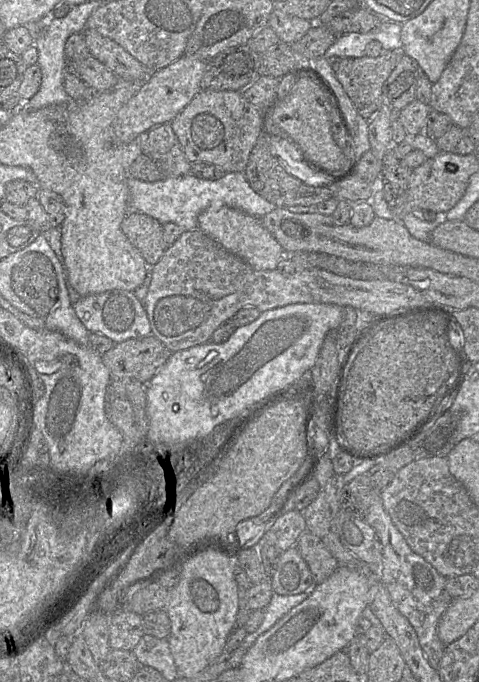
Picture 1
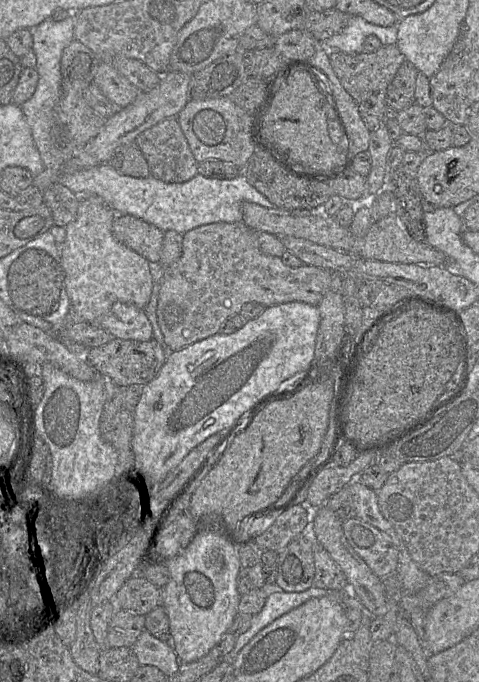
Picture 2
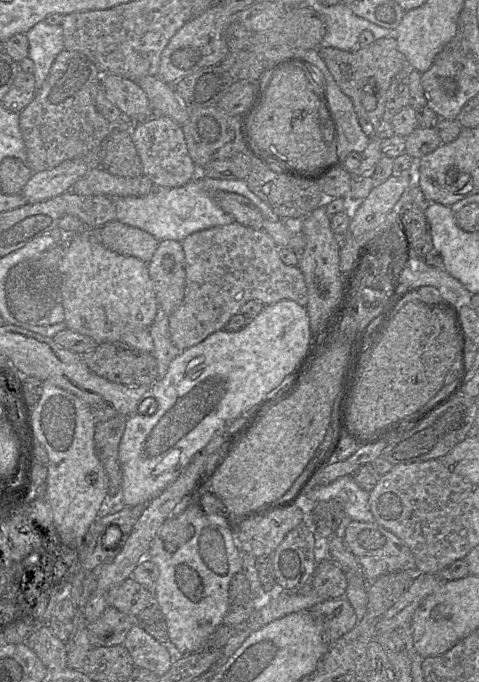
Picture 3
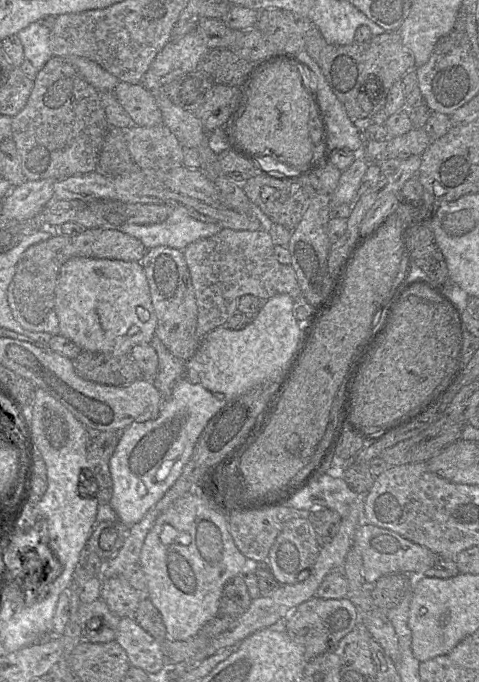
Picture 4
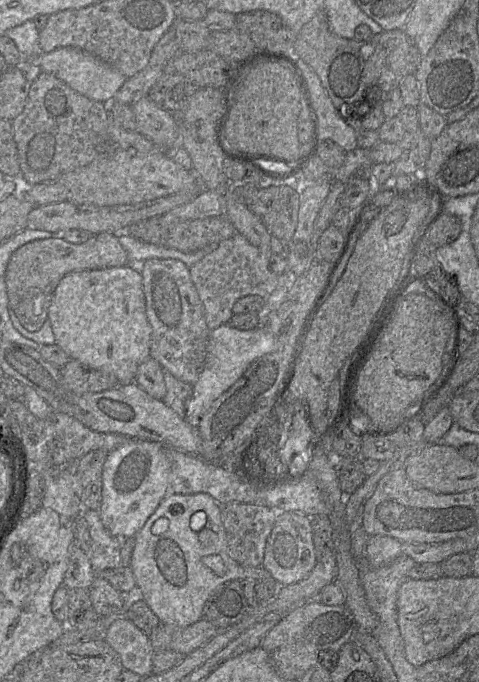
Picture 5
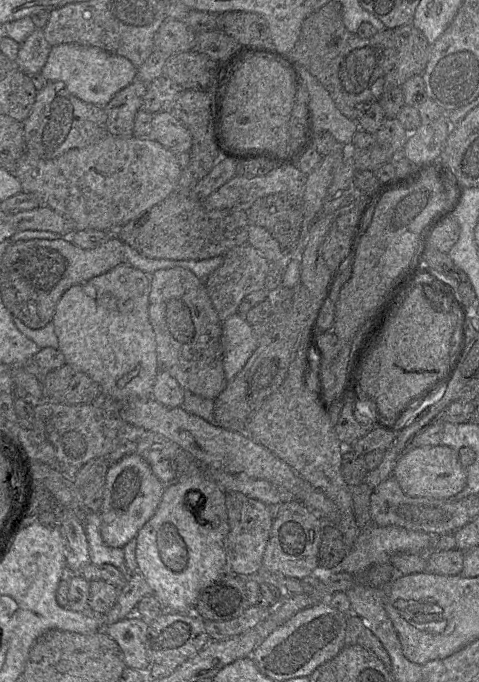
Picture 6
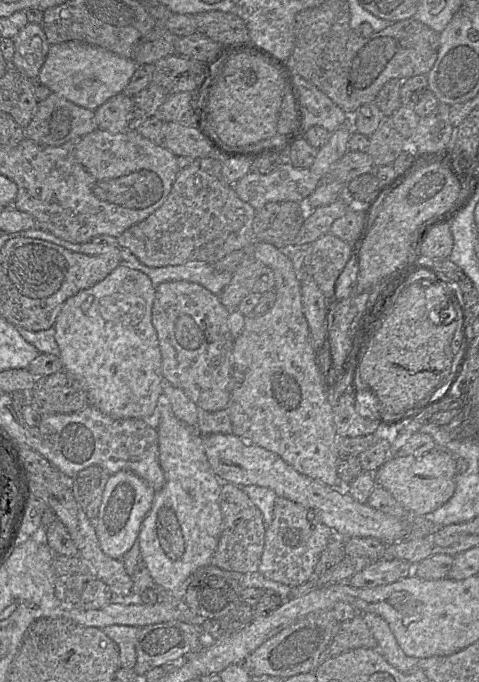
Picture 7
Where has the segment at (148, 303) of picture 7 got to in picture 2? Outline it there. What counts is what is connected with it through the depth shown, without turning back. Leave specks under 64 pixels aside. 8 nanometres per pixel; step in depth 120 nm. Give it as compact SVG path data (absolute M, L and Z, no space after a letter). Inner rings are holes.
M80 195L76 217L65 226L65 240L59 248L64 286L72 307L72 323L95 324L95 320L115 302L144 309L150 300L153 264L114 237L112 224L116 216L117 213L100 197Z

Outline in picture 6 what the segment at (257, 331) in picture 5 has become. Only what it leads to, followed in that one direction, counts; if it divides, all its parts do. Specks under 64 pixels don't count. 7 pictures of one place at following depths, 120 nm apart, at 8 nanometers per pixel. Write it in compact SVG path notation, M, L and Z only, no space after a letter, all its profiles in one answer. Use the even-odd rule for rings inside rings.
M234 314L222 323L223 369L227 382L244 367L258 347L256 330L246 322L244 315Z

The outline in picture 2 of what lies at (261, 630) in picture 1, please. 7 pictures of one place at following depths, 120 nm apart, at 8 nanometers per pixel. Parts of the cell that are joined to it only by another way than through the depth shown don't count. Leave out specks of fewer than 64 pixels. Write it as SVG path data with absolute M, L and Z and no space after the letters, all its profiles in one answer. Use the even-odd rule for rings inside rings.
M312 586L303 592L276 592L273 591L266 598L262 610L255 616L252 616L250 628L241 634L235 643L234 648L229 652L223 661L232 664L241 649L264 627L268 626L277 618L288 613L289 611L301 606L303 603L312 598L327 596L330 599L338 599L345 605L348 600L348 591L337 591L321 589Z

